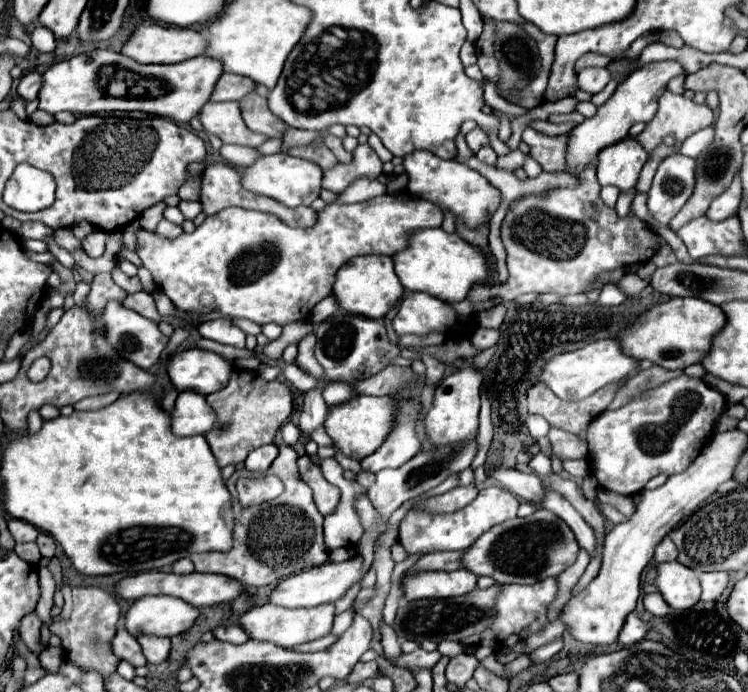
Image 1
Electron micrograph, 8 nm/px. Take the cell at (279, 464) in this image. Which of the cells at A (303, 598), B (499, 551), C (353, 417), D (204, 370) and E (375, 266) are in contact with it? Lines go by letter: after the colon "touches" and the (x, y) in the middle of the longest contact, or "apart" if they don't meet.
A: touches (300, 570)
B: apart
C: apart
D: apart
E: apart

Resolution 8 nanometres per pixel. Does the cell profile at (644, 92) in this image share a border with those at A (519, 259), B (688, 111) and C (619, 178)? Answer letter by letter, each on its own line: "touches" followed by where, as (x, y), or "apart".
A: touches (585, 168)
B: touches (657, 106)
C: touches (606, 147)

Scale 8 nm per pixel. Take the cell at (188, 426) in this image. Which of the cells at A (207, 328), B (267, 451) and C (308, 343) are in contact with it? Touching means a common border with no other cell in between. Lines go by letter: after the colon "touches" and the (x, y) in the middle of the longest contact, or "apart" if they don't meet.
A: apart
B: apart
C: apart

